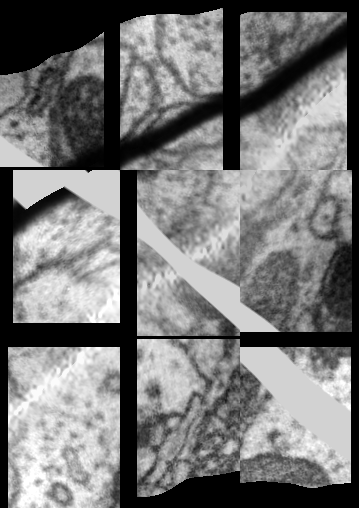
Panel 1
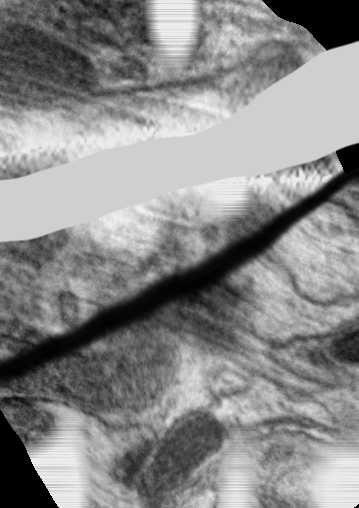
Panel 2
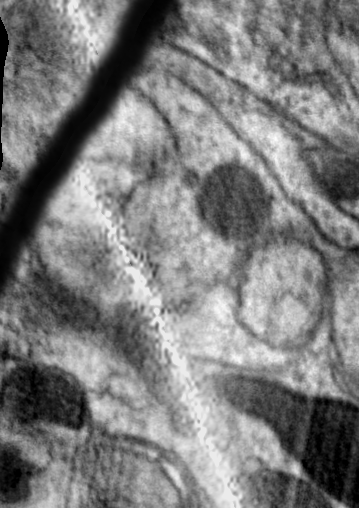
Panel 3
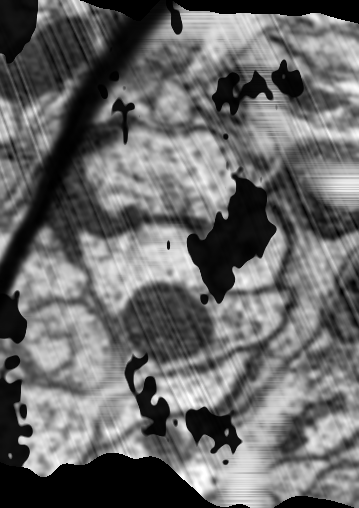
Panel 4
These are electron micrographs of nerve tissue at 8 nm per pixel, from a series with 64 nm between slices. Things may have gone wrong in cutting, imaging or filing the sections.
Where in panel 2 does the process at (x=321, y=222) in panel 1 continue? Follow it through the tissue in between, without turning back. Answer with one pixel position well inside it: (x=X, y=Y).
(x=221, y=383)

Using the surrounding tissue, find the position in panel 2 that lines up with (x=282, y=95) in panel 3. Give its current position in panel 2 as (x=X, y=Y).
(x=197, y=62)

